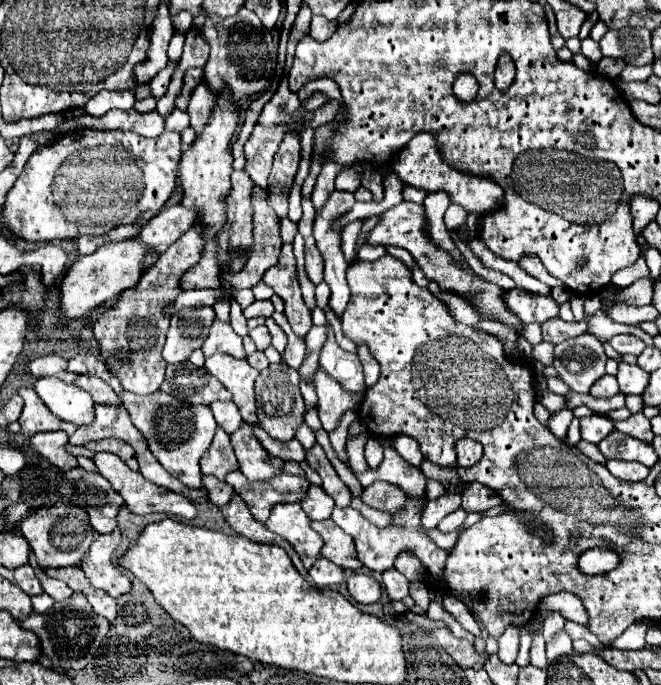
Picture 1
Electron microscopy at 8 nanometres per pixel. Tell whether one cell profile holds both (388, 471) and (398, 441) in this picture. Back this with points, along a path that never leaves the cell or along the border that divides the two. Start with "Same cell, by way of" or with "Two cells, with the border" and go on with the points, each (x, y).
Two cells, with the border (391, 439), (391, 446), (397, 450), (397, 454), (405, 462), (411, 464), (411, 466), (420, 468)

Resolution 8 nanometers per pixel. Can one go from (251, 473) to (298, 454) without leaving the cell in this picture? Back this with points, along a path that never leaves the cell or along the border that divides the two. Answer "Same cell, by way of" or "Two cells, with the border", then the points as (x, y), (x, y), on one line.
Two cells, with the border (254, 425), (253, 434), (261, 443), (261, 446), (265, 448), (265, 450), (271, 456), (276, 456), (277, 458), (283, 459), (286, 462)

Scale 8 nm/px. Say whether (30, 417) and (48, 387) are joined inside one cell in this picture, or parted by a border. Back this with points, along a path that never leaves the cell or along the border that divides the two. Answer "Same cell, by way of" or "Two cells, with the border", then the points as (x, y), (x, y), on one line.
Two cells, with the border (32, 387), (35, 389), (36, 395), (39, 395), (39, 398), (47, 405), (48, 411), (51, 411), (52, 415), (58, 416), (61, 420), (73, 424)

